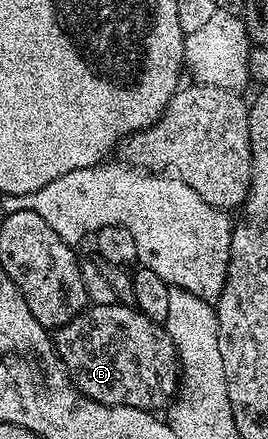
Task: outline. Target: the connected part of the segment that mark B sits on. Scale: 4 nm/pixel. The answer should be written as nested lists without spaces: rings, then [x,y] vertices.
[[[115,302],[110,305],[93,303],[84,312],[66,325],[55,328],[56,352],[66,365],[72,384],[88,399],[98,401],[107,407],[133,407],[153,413],[167,408],[173,402],[180,381],[180,359],[176,355],[174,341],[163,323],[150,321],[135,306]]]

